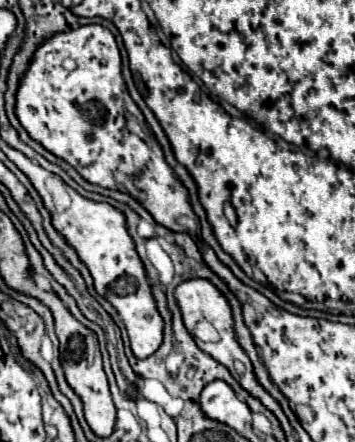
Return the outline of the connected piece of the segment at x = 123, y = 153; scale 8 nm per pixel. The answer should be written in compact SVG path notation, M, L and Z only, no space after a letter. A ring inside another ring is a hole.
M84 25L46 39L34 51L34 59L16 91L16 117L34 141L70 163L92 185L114 189L116 173L134 177L134 185L146 195L142 201L144 209L162 227L180 233L186 227L176 223L178 217L196 219L188 203L188 191L176 179L164 157L154 157L150 147L138 135L130 133L126 111L142 119L124 85L114 35L102 25ZM64 59L72 59L76 69L64 69Z

